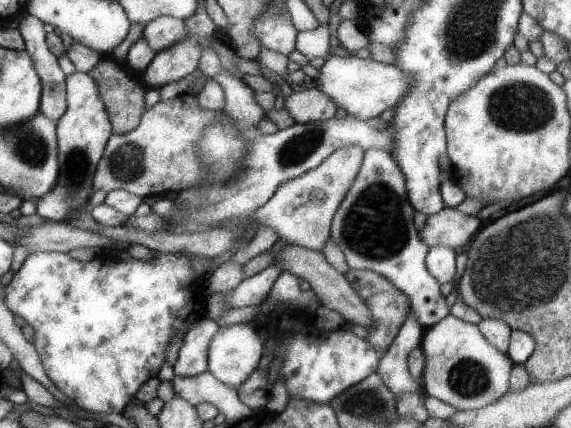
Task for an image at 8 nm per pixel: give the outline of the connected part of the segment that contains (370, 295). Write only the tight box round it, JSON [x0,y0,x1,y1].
[346,269,410,350]

